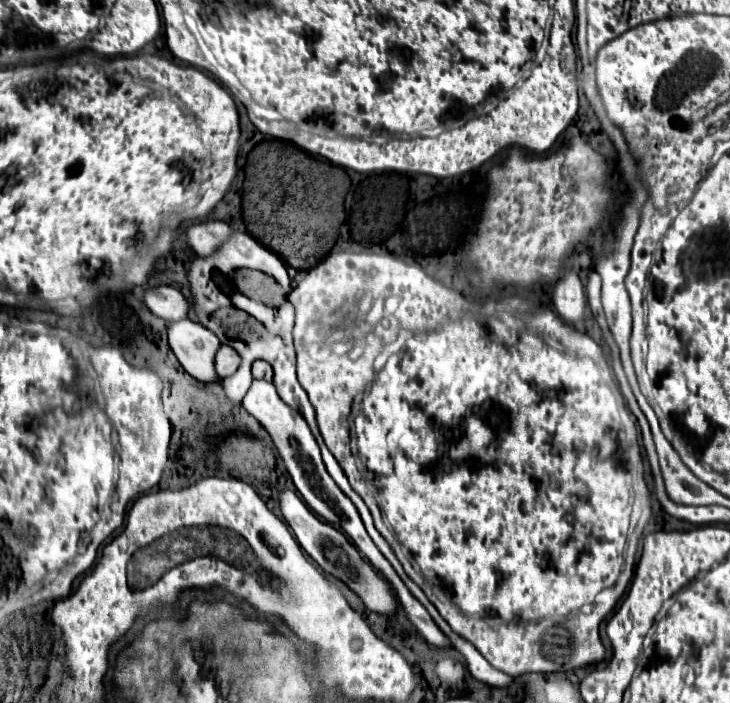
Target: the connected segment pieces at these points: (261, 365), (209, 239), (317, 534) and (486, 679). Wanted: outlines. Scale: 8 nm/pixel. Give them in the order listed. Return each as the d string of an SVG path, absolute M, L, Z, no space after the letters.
M258 359L258 361L254 361L254 363L252 363L252 375L254 375L256 379L272 381L272 367L270 367L266 361Z
M200 221L186 229L186 241L198 255L210 255L230 235L230 225L224 221Z
M280 491L278 493L278 503L280 503L280 511L286 519L286 523L292 527L296 541L300 543L300 547L330 575L334 575L336 579L344 581L364 603L370 611L382 613L382 615L392 615L396 609L396 599L390 593L390 585L372 569L372 565L358 553L358 549L344 537L342 531L338 531L336 527L332 527L330 523L322 521L320 517L316 517L308 505L304 501L300 501L300 497L294 491Z
M410 583L410 591L412 591L412 595L428 609L428 613L430 613L432 619L434 619L434 623L436 623L436 625L440 627L440 631L444 631L444 635L450 639L452 647L462 653L462 657L466 659L466 667L468 667L468 671L470 671L470 675L472 675L474 679L478 679L478 681L482 681L482 683L486 683L486 685L492 685L492 687L506 687L508 683L512 683L512 677L510 677L510 675L506 675L506 673L494 669L494 667L478 653L478 649L476 649L474 645L470 645L468 641L464 641L460 635L456 635L456 633L448 627L448 623L440 617L440 613L436 611L436 607L426 599L426 595L424 595L416 585Z

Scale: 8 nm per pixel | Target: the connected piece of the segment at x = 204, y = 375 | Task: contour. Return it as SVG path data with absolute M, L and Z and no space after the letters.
M180 319L168 323L168 343L186 373L198 381L220 381L214 371L218 337L196 321Z

